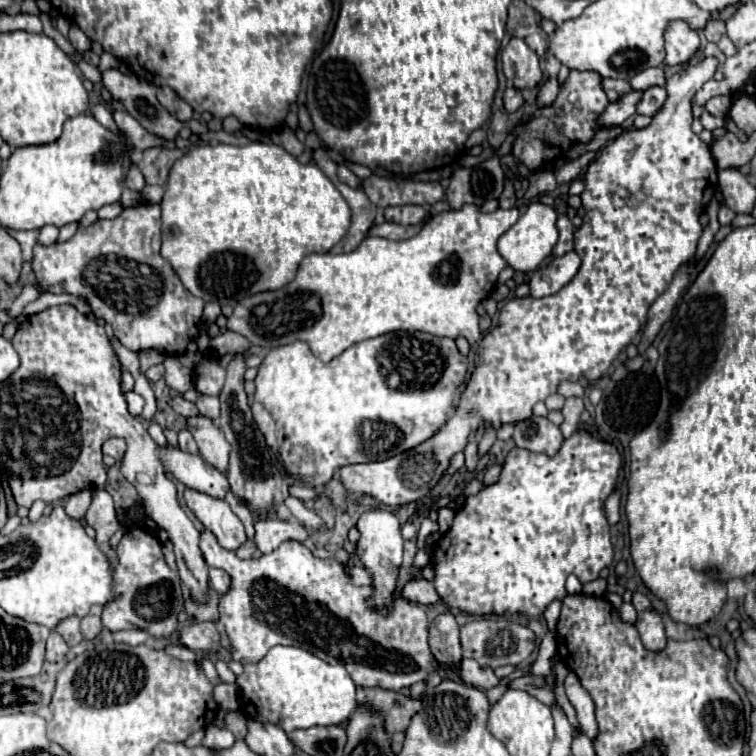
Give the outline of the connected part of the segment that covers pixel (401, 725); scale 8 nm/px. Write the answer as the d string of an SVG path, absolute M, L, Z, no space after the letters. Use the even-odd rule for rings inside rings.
M358 687L356 701L372 703L380 715L384 715L384 729L388 733L406 731L410 719L420 711L420 701L406 697L398 691L384 691L380 687Z

